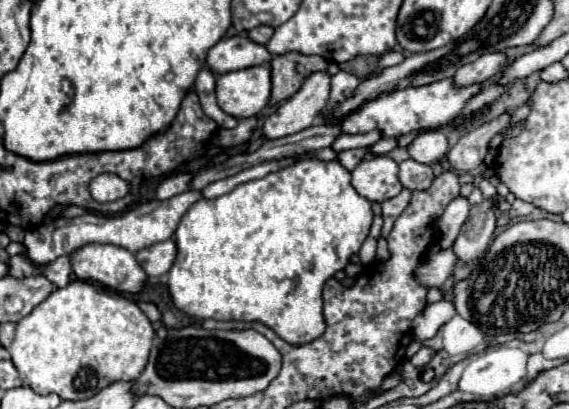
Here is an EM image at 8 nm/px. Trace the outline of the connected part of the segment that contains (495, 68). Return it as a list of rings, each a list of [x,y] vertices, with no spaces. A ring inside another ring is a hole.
[[[487,54],[487,56],[481,56],[479,60],[471,62],[471,64],[465,64],[461,66],[455,76],[453,76],[453,86],[459,90],[459,88],[465,88],[465,86],[471,86],[471,84],[481,84],[485,82],[487,78],[491,76],[497,76],[501,72],[501,66],[505,64],[505,56],[503,54]]]

